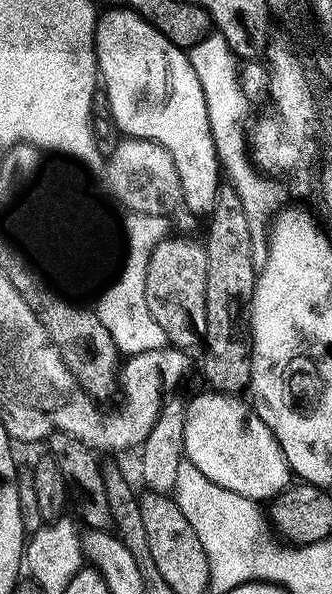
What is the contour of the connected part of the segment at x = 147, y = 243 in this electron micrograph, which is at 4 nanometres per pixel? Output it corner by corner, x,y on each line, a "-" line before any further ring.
135,214
127,217
128,225
124,232
128,235
128,253
124,256
124,269
120,277
105,290
100,296
100,305
95,305
94,311
99,316
102,326
110,330
110,338
120,347
121,353
128,356
137,356
150,350
165,347
166,339
161,326
150,314
146,306
146,272
150,263
151,252
161,240
169,235
169,221
162,216
138,216

